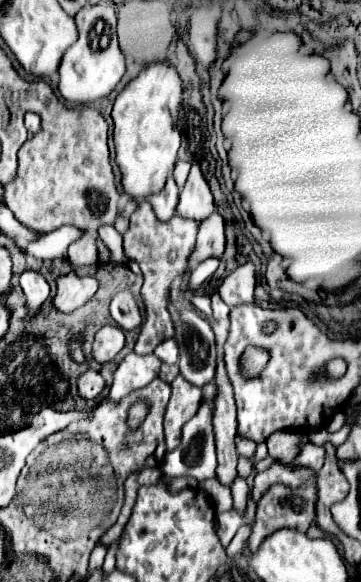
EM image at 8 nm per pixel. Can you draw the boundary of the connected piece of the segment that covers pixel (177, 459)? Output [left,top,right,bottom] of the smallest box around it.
[162,402,216,482]

